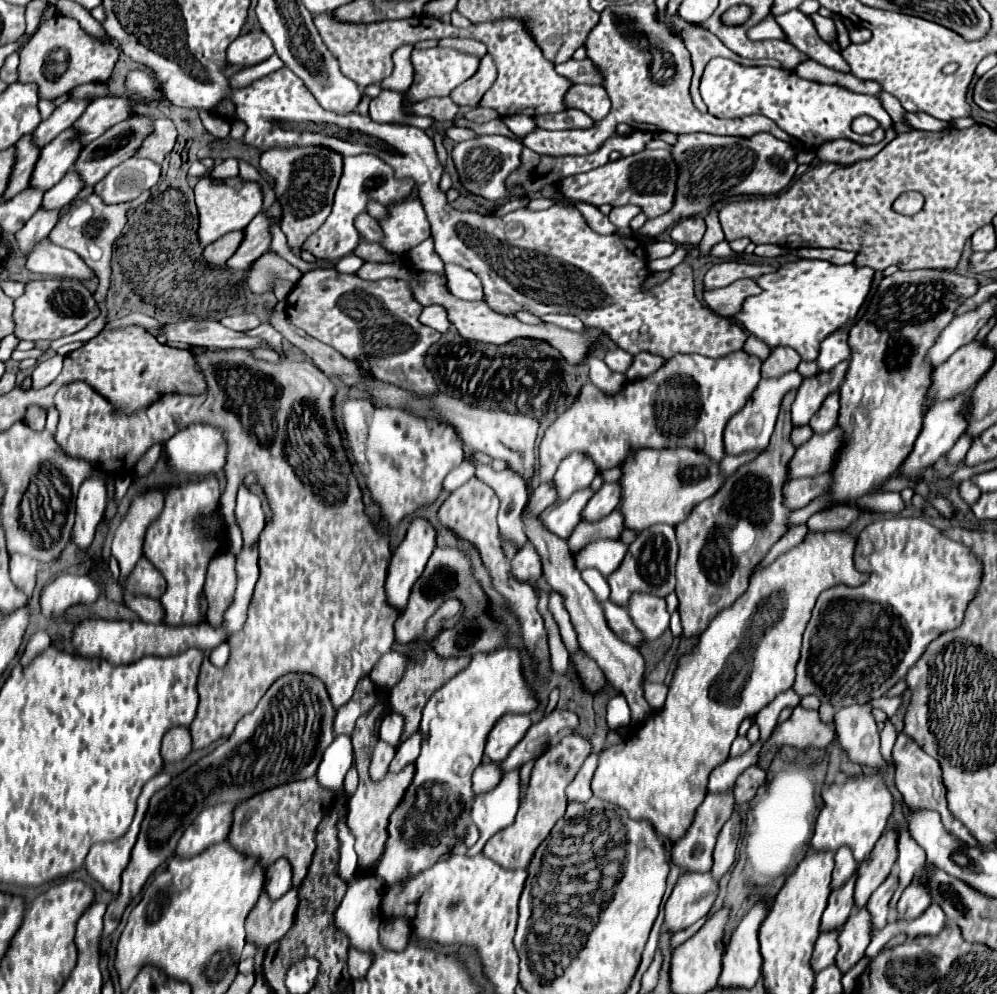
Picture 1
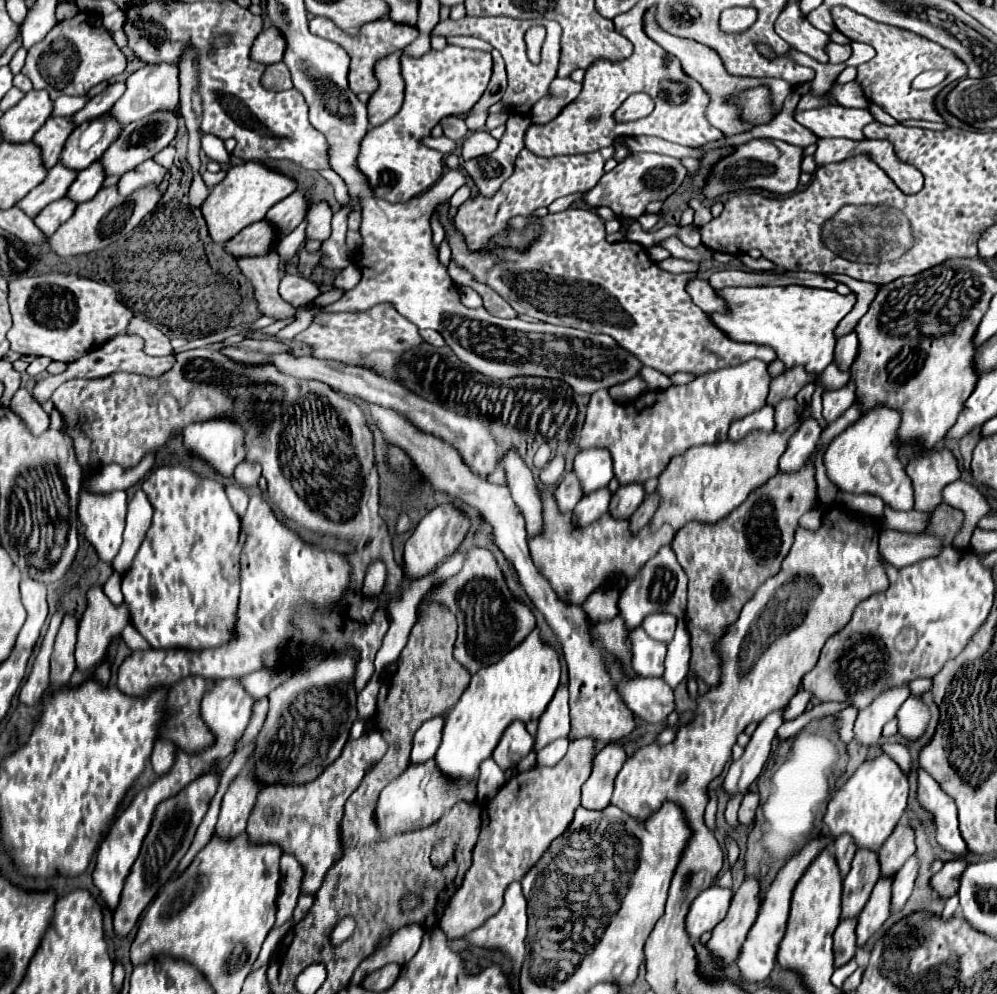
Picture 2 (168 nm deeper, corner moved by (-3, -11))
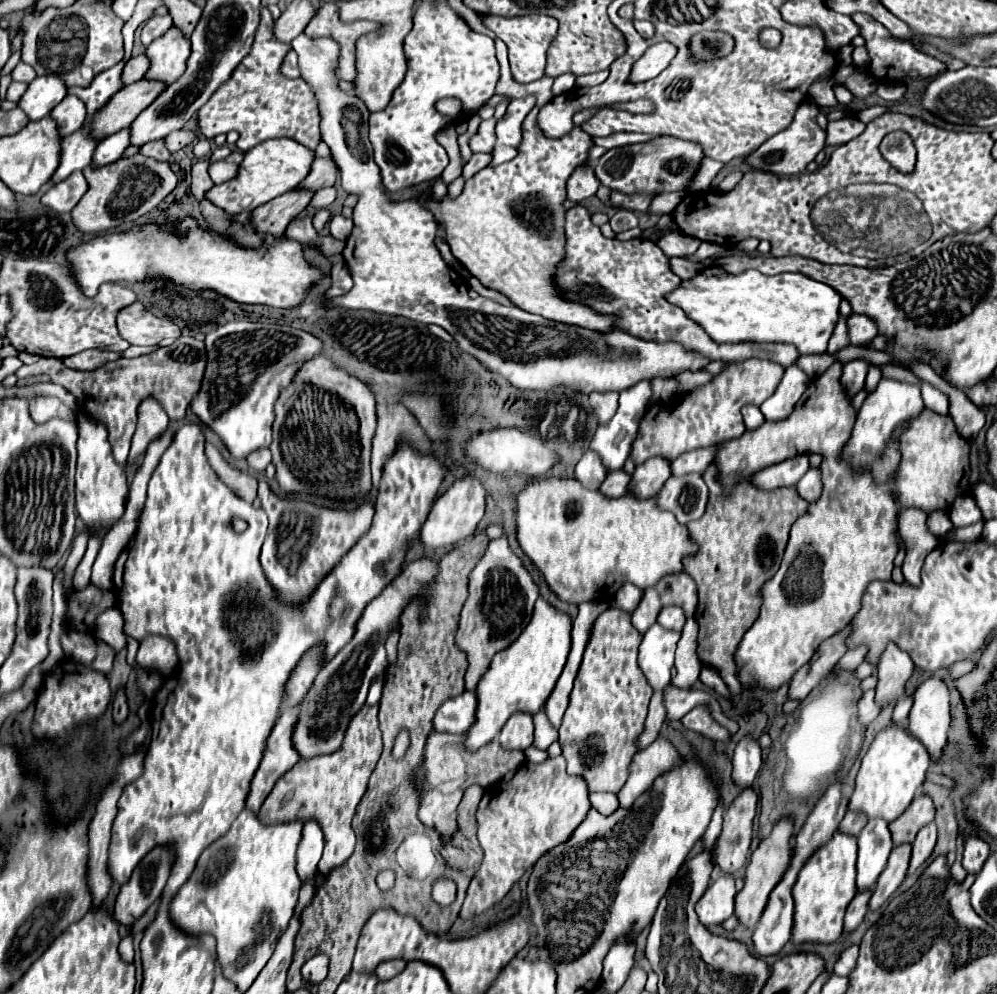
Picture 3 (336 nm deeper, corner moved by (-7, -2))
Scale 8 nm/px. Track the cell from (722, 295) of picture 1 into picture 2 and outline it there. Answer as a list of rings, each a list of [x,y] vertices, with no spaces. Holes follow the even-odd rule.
[[[695,277],[687,285],[687,291],[689,291],[693,303],[697,307],[701,307],[705,313],[725,313],[729,309],[727,303],[715,293],[715,289],[707,281],[703,281],[699,277]]]

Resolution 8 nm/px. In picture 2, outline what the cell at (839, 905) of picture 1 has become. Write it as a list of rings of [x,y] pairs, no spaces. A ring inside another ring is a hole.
[[[857,849],[855,859],[851,863],[851,871],[843,881],[843,903],[841,903],[841,919],[859,917],[869,895],[879,879],[879,861],[875,851]]]

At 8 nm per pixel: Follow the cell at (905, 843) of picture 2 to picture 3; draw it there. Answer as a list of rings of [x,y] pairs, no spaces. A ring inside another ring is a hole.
[[[917,794],[917,798],[913,798],[913,802],[909,804],[909,810],[905,810],[905,814],[901,814],[901,818],[897,818],[897,822],[889,824],[893,844],[897,846],[897,844],[913,842],[917,832],[925,824],[929,824],[933,818],[935,818],[935,806],[933,806],[931,796]]]

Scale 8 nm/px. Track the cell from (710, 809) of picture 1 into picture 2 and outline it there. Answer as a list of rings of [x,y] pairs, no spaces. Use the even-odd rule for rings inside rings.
[[[775,711],[757,725],[749,745],[745,747],[743,757],[739,761],[733,761],[729,767],[729,773],[723,783],[723,791],[727,793],[727,797],[745,793],[749,789],[749,785],[759,777],[759,773],[771,753],[771,743],[775,739],[781,723],[783,723],[781,711]]]

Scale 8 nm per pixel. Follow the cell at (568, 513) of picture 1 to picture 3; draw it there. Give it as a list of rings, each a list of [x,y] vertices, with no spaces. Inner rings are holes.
[[[621,468],[621,470],[613,470],[607,474],[605,482],[601,484],[601,494],[605,494],[607,498],[619,498],[627,492],[627,486],[631,482],[631,476]]]

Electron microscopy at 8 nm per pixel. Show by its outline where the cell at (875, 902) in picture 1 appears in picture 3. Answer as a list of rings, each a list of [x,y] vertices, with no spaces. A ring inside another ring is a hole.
[[[929,822],[927,826],[923,826],[913,842],[913,854],[911,854],[911,864],[909,864],[909,872],[915,872],[933,852],[937,840],[937,826],[935,822]]]

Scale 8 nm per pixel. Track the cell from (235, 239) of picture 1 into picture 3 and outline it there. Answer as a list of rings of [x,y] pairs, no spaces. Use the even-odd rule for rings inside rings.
[[[305,188],[289,190],[289,194],[277,196],[269,204],[263,204],[263,206],[255,208],[251,212],[253,224],[263,234],[283,236],[289,222],[309,206],[313,194],[315,194],[313,190],[305,190]]]

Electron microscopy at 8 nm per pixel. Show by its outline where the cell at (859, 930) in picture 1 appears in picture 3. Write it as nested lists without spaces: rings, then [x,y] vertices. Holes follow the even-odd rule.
[[[901,844],[901,846],[895,846],[891,850],[889,862],[887,862],[885,870],[881,872],[877,886],[875,886],[875,892],[871,896],[869,910],[877,910],[899,888],[899,884],[905,880],[909,858],[911,858],[911,844]]]

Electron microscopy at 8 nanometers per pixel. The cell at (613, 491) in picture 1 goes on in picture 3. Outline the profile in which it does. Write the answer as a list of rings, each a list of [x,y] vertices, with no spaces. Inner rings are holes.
[[[649,458],[635,468],[629,494],[637,498],[653,498],[659,494],[661,486],[671,478],[671,462],[665,458]]]

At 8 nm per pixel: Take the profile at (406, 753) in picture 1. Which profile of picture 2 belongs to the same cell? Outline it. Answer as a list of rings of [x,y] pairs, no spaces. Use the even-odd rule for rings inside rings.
[[[433,717],[419,727],[419,731],[415,733],[415,739],[413,739],[411,765],[433,759],[439,743],[441,743],[441,729],[443,729],[443,717]]]

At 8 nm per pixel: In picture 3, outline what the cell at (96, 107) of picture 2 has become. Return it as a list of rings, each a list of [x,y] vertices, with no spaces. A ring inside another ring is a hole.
[[[139,54],[139,56],[133,56],[129,58],[129,62],[125,64],[125,70],[123,70],[123,84],[131,84],[131,82],[137,82],[139,78],[143,78],[149,70],[149,58],[145,58],[145,54]]]

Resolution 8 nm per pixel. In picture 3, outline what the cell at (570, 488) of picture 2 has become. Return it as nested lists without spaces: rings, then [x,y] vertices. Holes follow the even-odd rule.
[[[591,450],[585,452],[579,464],[575,466],[575,478],[589,490],[597,490],[603,484],[605,476],[607,476],[607,470],[601,458],[597,458],[597,454],[593,454]]]

